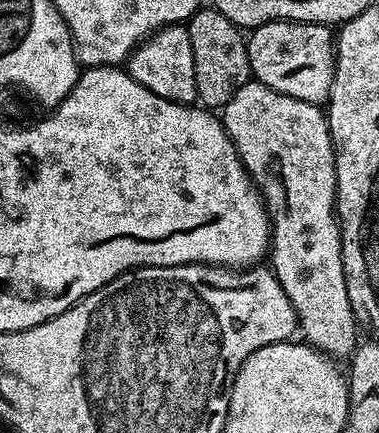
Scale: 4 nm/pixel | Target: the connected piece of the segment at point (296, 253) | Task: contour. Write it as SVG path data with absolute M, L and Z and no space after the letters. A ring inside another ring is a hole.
M252 79L245 83L245 87L241 87L241 91L237 91L237 95L233 95L233 99L229 99L227 105L223 106L221 120L229 139L233 143L233 147L237 151L237 155L241 159L241 163L247 169L251 184L259 190L259 196L263 198L263 205L267 208L267 218L271 220L271 244L269 246L269 261L271 257L271 262L269 262L269 265L275 277L281 283L289 303L295 309L298 328L301 333L307 336L304 337L306 344L314 345L316 349L320 349L321 352L332 359L350 358L357 348L357 340L355 341L357 322L349 299L349 291L345 287L345 271L341 259L341 235L339 234L339 222L335 211L335 148L331 142L331 132L327 126L326 112L318 105L305 103L301 99L293 99L289 95L281 95L267 85L262 85L259 81Z

